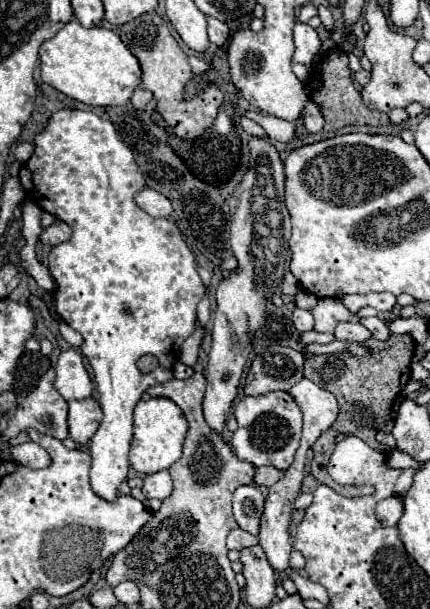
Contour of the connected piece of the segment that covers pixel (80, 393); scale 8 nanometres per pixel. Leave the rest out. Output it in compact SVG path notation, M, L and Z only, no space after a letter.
M66 349L56 361L56 381L58 393L66 399L88 399L92 395L92 381L82 363L82 355L76 349Z

